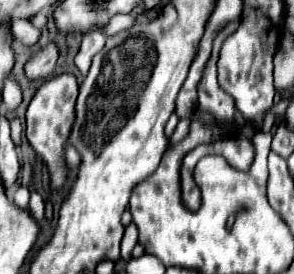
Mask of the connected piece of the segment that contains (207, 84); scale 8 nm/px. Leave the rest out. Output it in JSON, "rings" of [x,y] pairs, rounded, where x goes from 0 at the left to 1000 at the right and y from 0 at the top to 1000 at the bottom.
{"rings":[[[810,73],[769,88],[755,102],[755,117],[735,131],[728,146],[728,175],[721,175],[721,204],[694,241],[687,263],[687,292],[673,307],[673,409],[701,401],[721,409],[735,438],[796,438],[796,358],[782,358],[762,328],[748,328],[748,307],[735,292],[735,226],[741,226],[741,190],[755,153],[803,109]]]}

